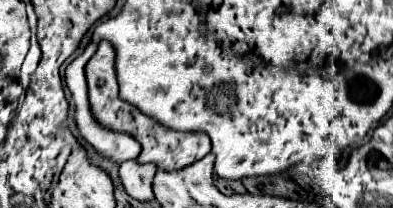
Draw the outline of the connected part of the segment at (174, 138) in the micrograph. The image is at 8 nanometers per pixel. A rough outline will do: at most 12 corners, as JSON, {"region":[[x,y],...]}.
{"region":[[109,41],[87,63],[89,103],[109,129],[131,133],[139,163],[173,171],[211,151],[207,133],[165,129],[119,99]]}

